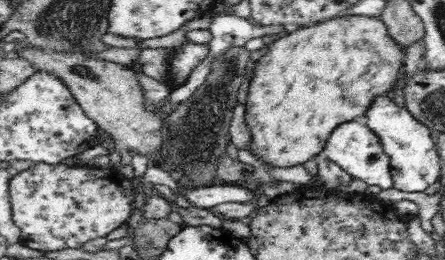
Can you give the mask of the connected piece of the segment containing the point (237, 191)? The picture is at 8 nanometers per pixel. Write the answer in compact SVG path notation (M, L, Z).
M214 183L212 186L198 188L185 188L180 192L186 196L190 203L200 208L208 209L226 203L249 203L256 197L256 191L239 184Z

